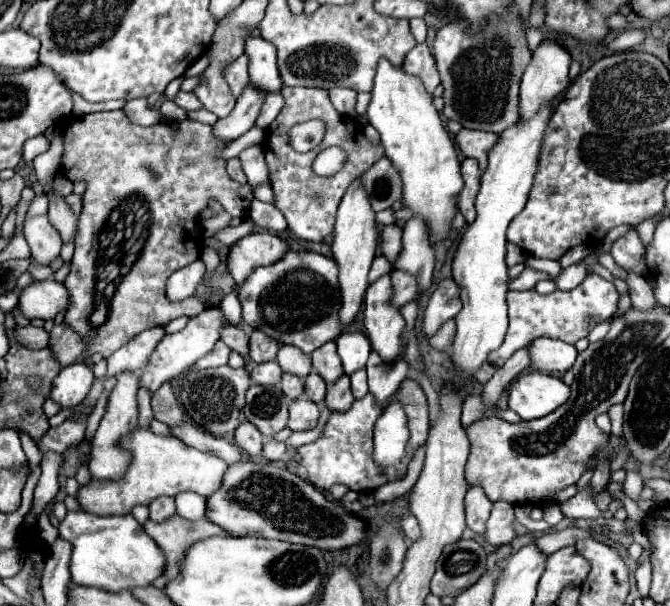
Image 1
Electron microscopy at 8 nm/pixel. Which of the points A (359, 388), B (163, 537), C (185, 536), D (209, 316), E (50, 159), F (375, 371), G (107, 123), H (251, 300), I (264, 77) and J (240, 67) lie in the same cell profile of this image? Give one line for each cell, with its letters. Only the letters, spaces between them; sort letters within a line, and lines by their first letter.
A
B C
D
E
F
G
H
I
J

